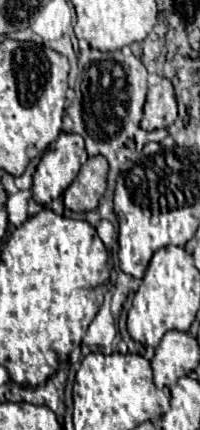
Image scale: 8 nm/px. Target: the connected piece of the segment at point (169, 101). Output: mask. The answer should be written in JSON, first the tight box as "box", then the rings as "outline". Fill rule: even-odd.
{"box":[142,78,178,130],"outline":[[[160,78],[156,84],[148,88],[142,128],[144,130],[168,128],[170,124],[174,124],[176,116],[178,116],[178,108],[176,108],[174,86],[170,80]]]}

